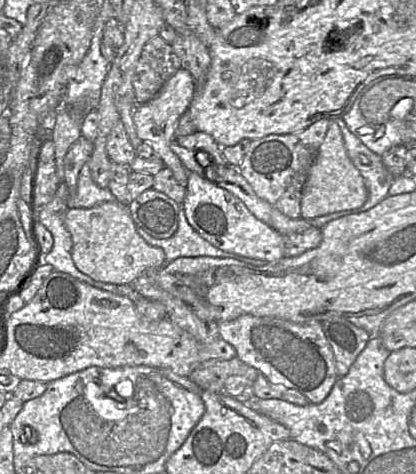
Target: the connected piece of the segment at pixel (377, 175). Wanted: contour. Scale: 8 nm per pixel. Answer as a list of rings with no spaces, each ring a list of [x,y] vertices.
[[[341,118],[333,120],[335,120],[337,125],[340,126],[344,145],[349,158],[364,178],[368,190],[368,199],[360,208],[334,212],[309,220],[311,226],[318,229],[321,229],[332,220],[338,219],[347,214],[367,211],[379,204],[389,196],[388,190],[396,179],[396,177],[394,177],[383,164],[381,155],[372,152],[368,147],[366,147],[356,135],[348,130],[346,124]]]

